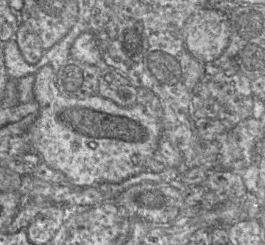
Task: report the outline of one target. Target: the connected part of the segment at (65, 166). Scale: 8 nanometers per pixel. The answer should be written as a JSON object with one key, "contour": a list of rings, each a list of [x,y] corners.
{"contour":[[[43,66],[34,74],[34,101],[39,106],[39,114],[26,131],[32,152],[37,153],[41,161],[49,167],[62,172],[66,182],[76,187],[86,187],[101,183],[120,183],[132,176],[148,170],[148,163],[156,153],[162,136],[160,119],[148,115],[145,108],[135,103],[130,107],[121,107],[100,95],[84,98],[64,96],[52,78],[53,67]]]}

